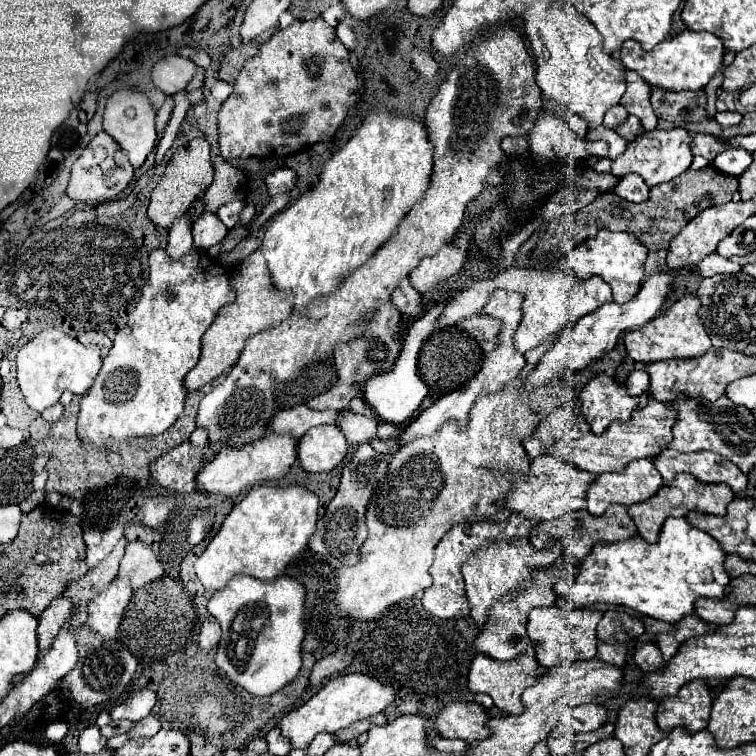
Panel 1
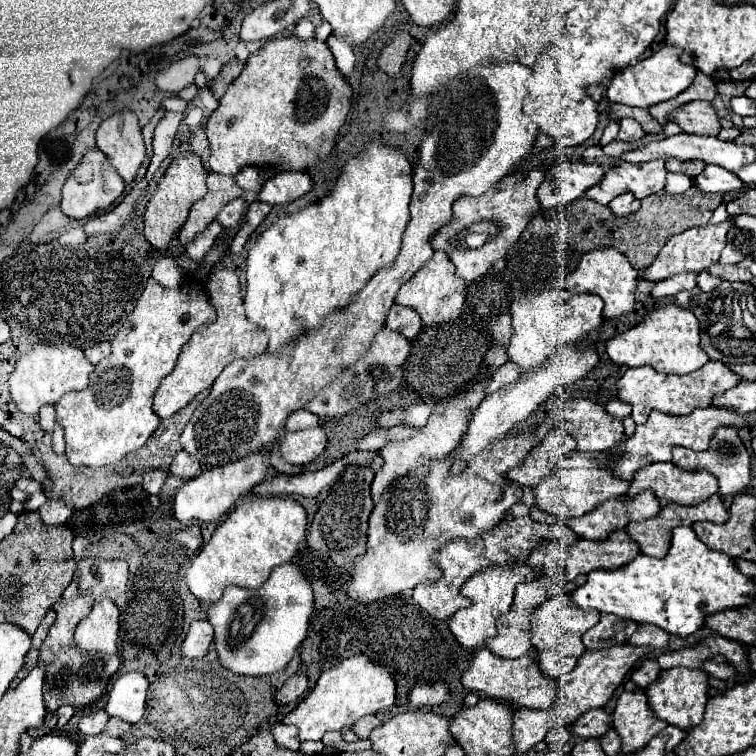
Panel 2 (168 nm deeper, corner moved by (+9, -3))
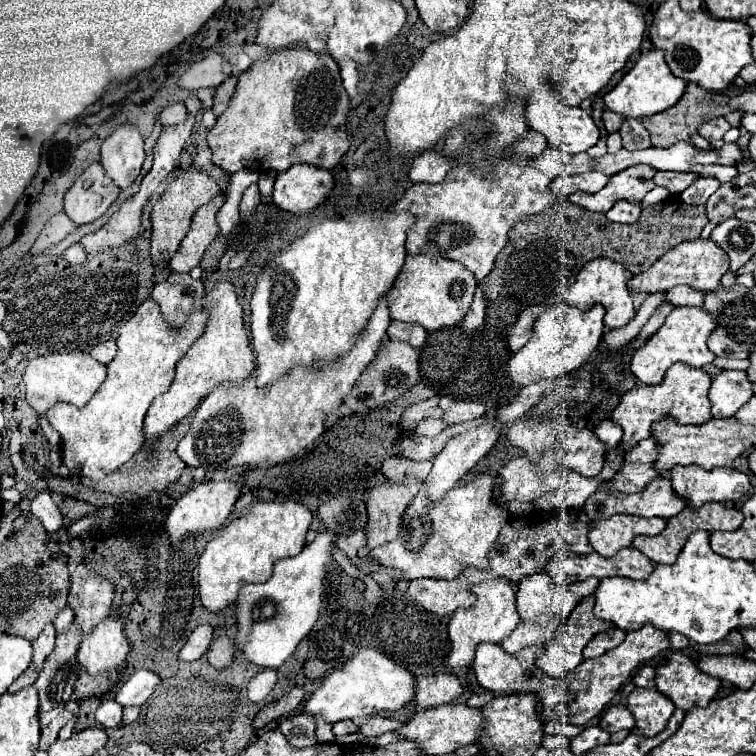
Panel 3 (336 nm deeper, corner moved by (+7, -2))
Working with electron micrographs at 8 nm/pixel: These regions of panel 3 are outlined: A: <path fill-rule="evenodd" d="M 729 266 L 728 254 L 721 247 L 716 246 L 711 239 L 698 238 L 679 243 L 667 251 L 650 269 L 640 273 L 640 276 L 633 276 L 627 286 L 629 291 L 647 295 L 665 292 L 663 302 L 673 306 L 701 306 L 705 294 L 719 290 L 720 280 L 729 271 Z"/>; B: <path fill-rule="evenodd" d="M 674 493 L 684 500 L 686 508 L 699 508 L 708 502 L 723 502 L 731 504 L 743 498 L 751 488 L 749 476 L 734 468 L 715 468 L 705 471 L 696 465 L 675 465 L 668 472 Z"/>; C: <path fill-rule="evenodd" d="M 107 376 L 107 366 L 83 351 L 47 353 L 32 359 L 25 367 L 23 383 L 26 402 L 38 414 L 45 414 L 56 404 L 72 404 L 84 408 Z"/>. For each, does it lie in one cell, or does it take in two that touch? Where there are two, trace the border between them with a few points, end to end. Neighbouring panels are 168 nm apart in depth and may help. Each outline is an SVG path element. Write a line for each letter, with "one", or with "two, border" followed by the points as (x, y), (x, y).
A: two, border (665, 292), (674, 286), (686, 285), (698, 290), (703, 295)
B: one
C: one

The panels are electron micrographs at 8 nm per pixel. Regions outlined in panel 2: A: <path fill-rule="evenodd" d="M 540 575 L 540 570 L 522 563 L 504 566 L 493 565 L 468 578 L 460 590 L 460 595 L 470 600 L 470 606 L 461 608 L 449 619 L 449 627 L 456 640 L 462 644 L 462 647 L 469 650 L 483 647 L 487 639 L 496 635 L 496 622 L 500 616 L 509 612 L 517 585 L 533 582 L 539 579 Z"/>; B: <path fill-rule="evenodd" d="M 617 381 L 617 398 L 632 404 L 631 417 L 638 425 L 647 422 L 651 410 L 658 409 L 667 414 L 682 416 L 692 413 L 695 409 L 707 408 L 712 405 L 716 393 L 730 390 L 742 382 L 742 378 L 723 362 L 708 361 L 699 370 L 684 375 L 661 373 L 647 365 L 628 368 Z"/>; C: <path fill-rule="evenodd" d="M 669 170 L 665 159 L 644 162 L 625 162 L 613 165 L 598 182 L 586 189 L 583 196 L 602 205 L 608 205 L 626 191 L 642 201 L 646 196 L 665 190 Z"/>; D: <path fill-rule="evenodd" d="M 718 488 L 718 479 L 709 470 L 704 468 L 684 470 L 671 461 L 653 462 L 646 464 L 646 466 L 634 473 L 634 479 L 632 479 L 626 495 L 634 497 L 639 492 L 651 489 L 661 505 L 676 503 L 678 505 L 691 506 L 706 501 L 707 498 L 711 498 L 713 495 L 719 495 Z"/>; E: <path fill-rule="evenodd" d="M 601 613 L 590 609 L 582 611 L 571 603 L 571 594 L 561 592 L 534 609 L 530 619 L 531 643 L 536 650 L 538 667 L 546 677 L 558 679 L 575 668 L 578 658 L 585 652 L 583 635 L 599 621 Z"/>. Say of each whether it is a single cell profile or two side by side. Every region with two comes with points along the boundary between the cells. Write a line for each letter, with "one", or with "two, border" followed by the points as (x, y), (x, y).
A: one
B: one
C: one
D: one
E: one

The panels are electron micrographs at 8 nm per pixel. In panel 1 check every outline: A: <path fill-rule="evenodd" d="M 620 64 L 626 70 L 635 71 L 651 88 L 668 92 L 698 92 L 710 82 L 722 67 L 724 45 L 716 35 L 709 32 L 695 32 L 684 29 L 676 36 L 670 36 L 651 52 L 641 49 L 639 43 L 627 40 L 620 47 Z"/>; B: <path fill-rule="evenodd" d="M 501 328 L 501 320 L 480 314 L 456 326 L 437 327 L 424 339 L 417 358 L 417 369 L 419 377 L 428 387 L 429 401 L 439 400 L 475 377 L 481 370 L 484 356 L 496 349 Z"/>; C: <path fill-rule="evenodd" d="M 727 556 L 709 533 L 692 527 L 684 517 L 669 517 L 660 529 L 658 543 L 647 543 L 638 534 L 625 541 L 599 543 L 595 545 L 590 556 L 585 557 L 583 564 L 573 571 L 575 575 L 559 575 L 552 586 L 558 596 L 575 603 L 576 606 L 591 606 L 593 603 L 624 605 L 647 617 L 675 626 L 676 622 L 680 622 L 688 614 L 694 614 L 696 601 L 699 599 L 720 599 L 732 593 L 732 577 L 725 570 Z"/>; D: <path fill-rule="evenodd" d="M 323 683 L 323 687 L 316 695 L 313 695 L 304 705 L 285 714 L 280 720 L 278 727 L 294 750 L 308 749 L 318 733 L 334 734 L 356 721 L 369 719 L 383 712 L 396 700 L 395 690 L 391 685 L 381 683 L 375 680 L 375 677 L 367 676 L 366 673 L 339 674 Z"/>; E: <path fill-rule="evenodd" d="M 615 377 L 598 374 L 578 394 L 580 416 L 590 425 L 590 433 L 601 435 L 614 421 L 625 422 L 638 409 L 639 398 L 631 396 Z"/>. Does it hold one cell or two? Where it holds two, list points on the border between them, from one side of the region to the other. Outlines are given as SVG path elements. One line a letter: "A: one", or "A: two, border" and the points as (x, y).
A: one
B: two, border (455, 326), (468, 332), (476, 340), (484, 355)
C: one
D: one
E: one

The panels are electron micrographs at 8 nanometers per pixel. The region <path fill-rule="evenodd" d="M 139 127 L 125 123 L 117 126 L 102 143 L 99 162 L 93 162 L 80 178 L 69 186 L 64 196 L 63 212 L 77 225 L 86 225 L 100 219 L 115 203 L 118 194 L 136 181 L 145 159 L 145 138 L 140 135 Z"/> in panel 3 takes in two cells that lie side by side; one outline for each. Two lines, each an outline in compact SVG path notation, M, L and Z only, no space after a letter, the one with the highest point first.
M125 123L117 126L109 137L102 143L100 163L106 176L116 184L120 190L127 189L136 181L145 159L145 138L140 135L139 127Z
M93 162L64 196L63 212L77 225L100 219L115 203L120 188L106 176L100 162Z

